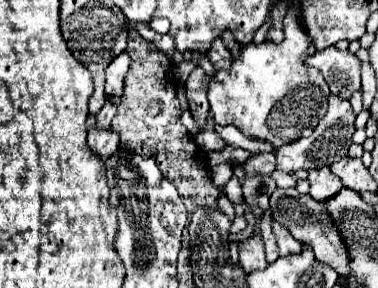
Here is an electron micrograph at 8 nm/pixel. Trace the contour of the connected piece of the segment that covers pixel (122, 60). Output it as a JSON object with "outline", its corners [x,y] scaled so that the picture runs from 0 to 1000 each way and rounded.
{"outline":[[[320,184],[294,212],[294,226],[283,233],[283,288],[278,288],[283,330],[325,330],[325,288],[341,233],[347,233],[347,205],[336,184]]]}

